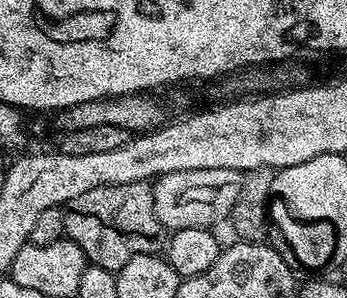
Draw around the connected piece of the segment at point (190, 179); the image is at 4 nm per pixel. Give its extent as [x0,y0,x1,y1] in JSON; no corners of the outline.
[151,170,241,229]

